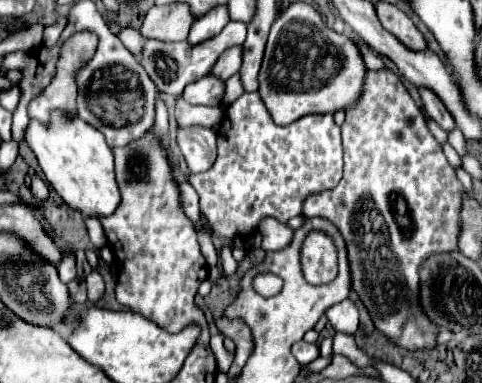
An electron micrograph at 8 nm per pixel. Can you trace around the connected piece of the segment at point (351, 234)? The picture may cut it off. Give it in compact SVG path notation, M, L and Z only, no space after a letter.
M388 67L380 71L366 71L364 91L360 101L346 111L342 123L344 145L344 177L338 187L310 195L304 203L306 217L324 217L336 223L348 249L348 263L352 271L352 289L366 305L374 327L394 345L406 351L430 351L436 347L440 329L424 315L420 307L420 263L428 255L444 251L460 251L460 207L466 189L448 163L442 145L434 139L426 125L424 111L414 103L400 77Z

